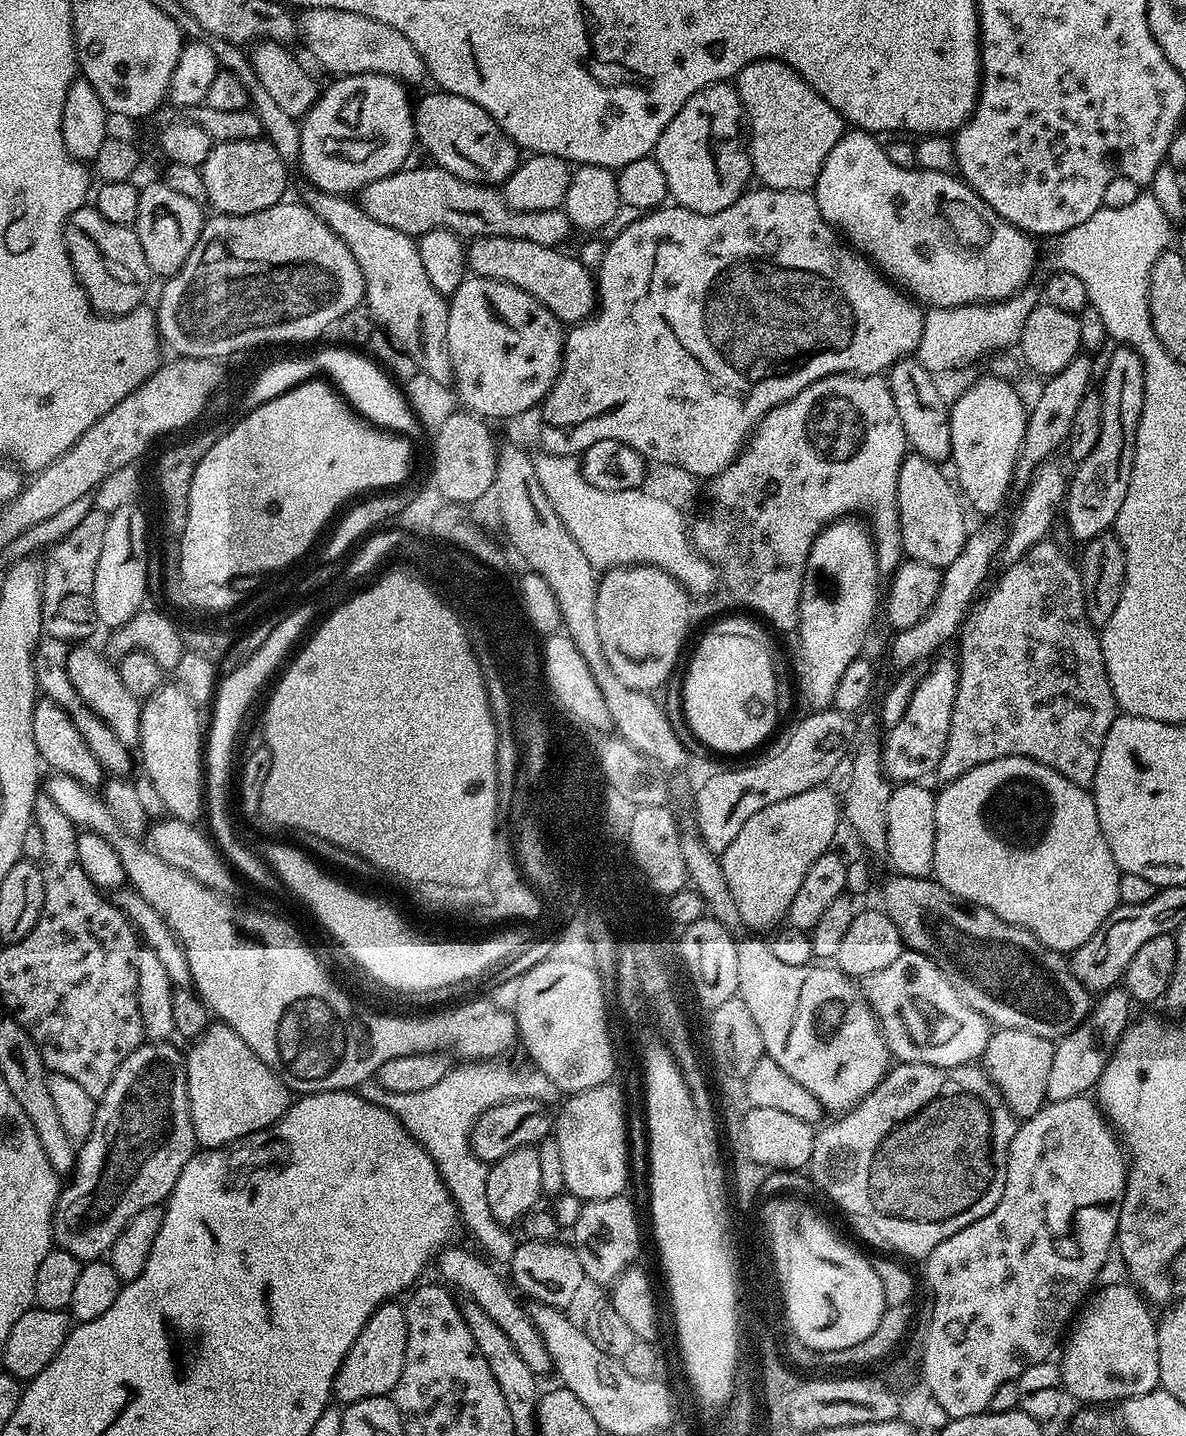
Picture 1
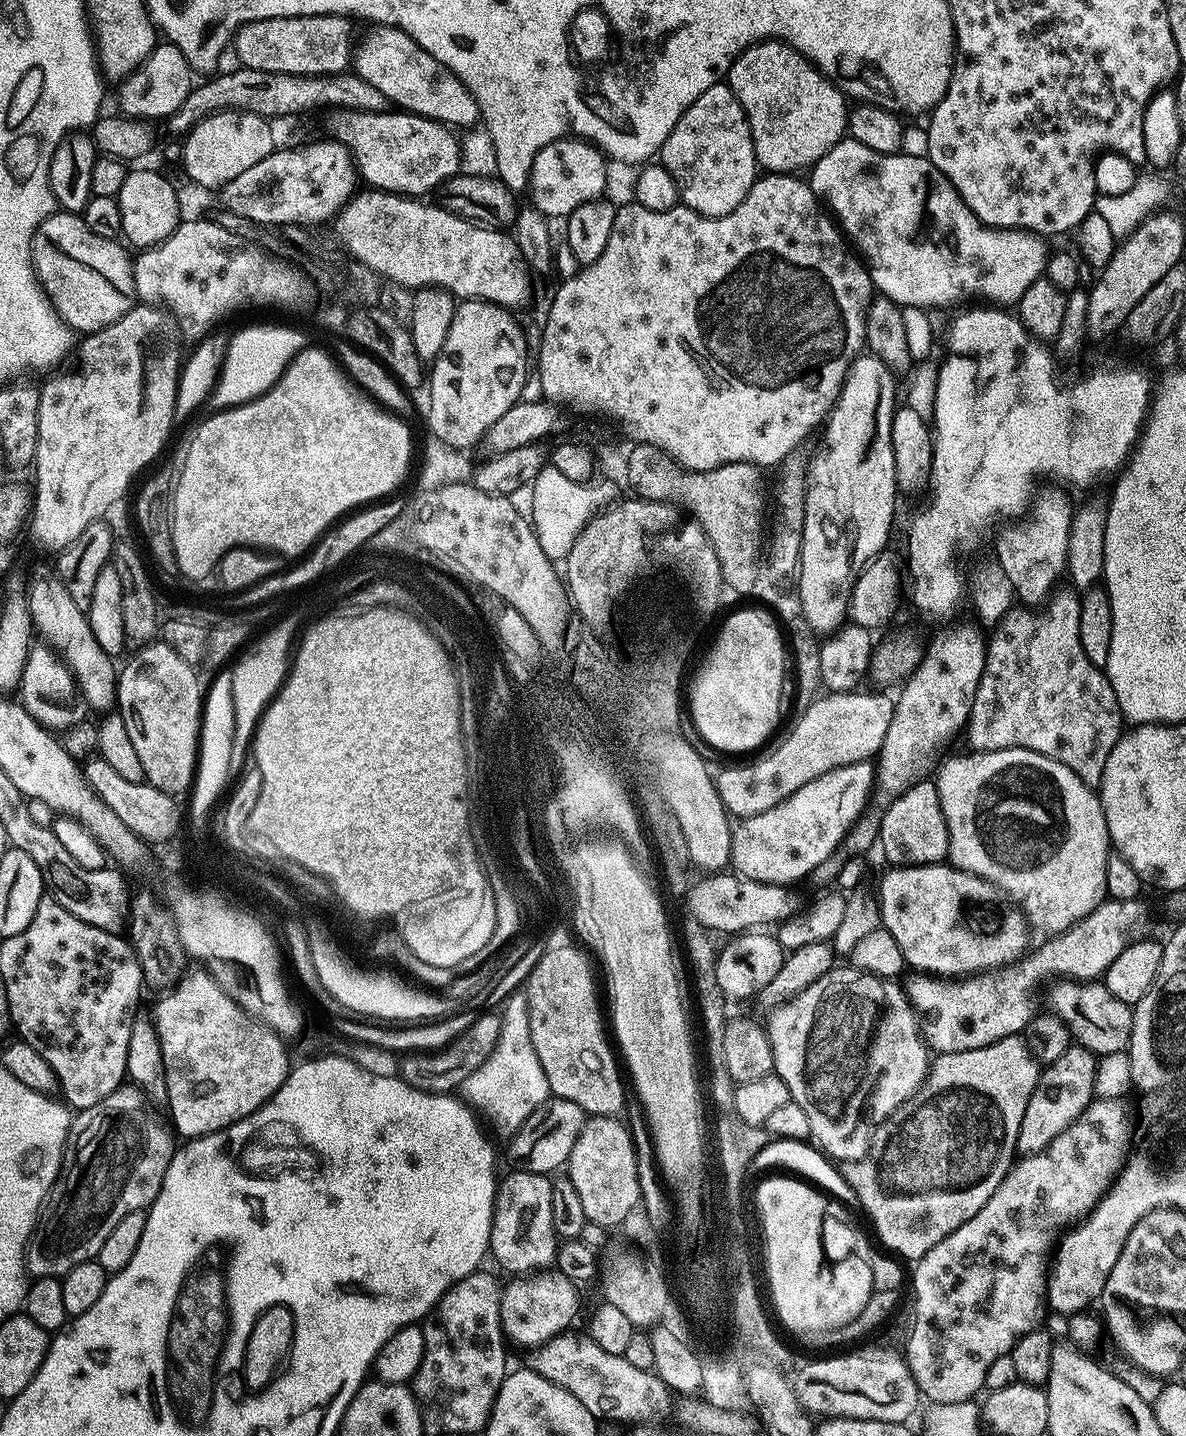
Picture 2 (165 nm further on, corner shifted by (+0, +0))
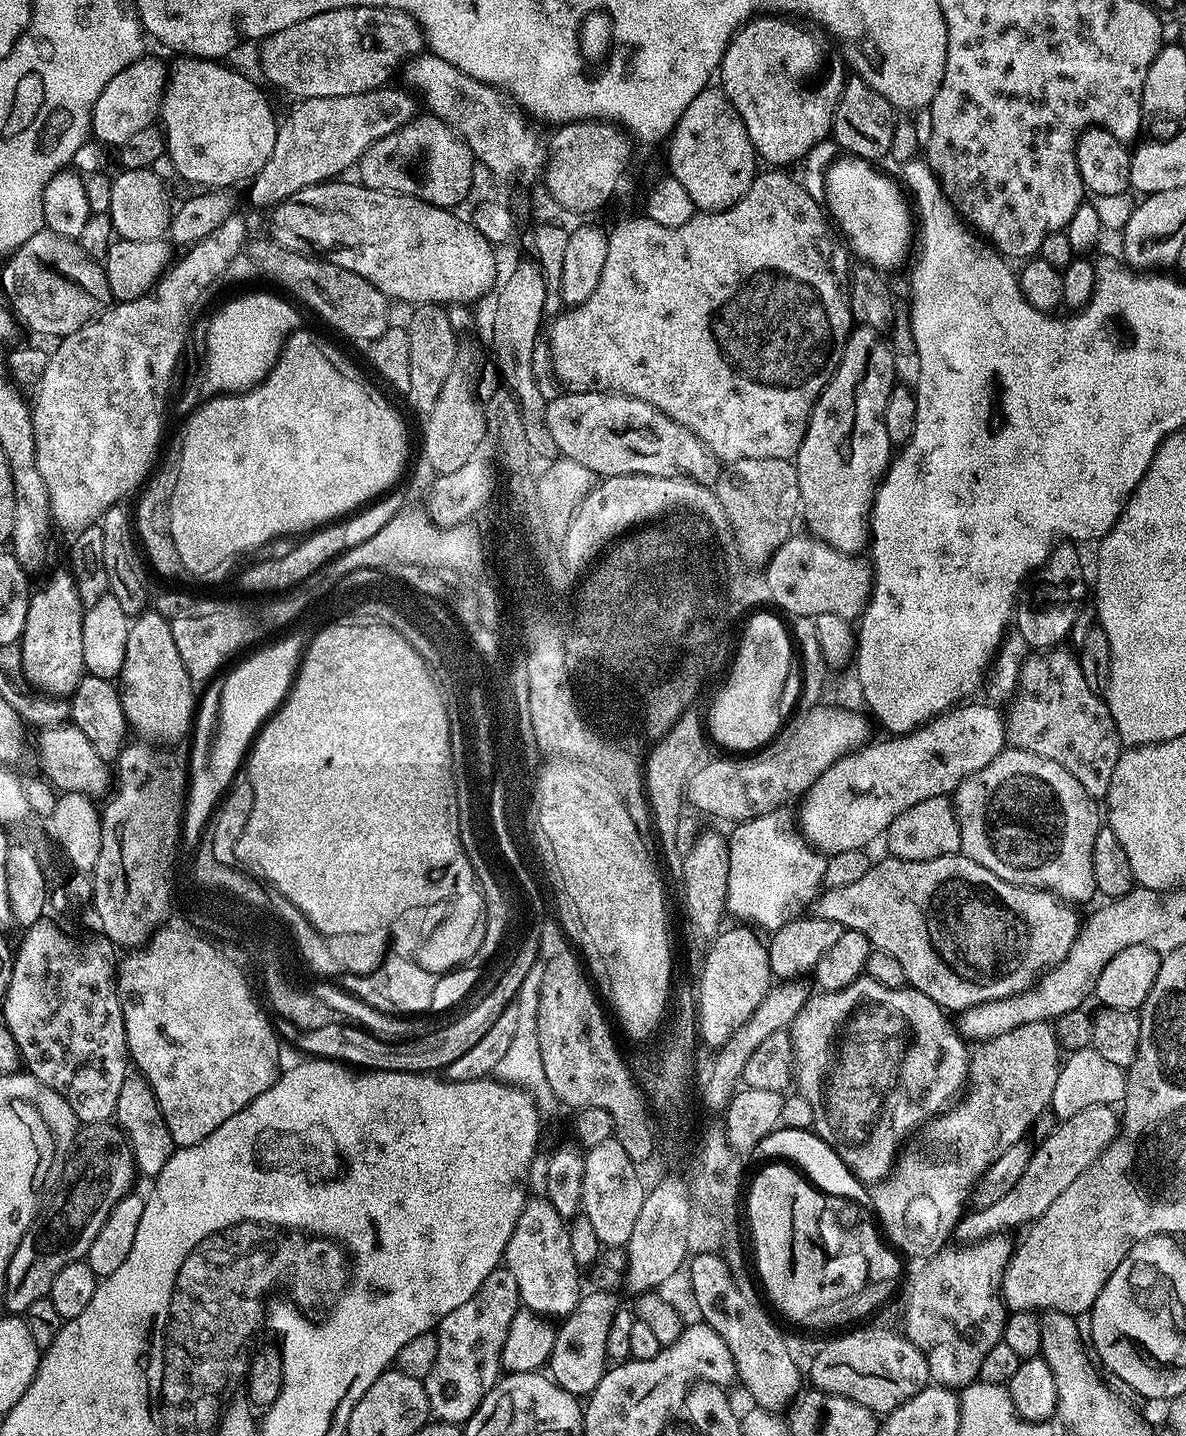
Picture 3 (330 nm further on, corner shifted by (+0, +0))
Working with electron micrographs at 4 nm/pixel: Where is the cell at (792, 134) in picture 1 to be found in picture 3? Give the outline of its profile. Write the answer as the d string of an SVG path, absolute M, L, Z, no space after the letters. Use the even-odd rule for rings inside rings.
M760 14L741 24L740 27L736 29L735 36L733 36L732 40L728 43L728 49L718 69L718 80L724 83L724 85L722 85L724 95L727 96L729 102L734 106L734 110L738 110L738 114L746 126L746 134L750 134L750 142L754 146L757 157L759 157L763 163L765 160L765 162L768 163L765 165L768 166L788 166L784 164L792 164L795 160L796 163L803 161L810 149L825 143L825 141L829 139L832 131L832 115L836 109L837 102L840 101L840 92L844 89L844 81L846 79L846 72L843 72L840 68L835 68L832 64L828 64L827 58L824 57L823 46L820 45L802 25L795 24L792 20L783 20L780 16L783 15Z

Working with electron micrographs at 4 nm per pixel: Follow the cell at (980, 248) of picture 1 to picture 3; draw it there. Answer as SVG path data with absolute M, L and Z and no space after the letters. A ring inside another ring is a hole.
M837 159L823 177L824 194L828 198L827 211L834 217L835 227L842 233L851 255L857 261L889 270L903 262L908 250L910 208L900 196L901 187L876 168L879 167L875 163L866 160Z

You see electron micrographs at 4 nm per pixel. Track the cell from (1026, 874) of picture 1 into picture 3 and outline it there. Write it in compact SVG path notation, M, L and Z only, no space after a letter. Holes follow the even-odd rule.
M1005 747L990 766L976 772L973 776L968 776L960 783L960 787L954 793L954 803L956 817L960 820L960 852L970 857L974 862L986 866L986 870L998 874L998 878L1008 880L1011 884L1022 884L1025 888L1047 890L1065 902L1077 902L1076 900L1086 900L1090 896L1097 895L1092 854L1094 852L1094 838L1098 838L1098 830L1102 827L1102 808L1101 805L1100 808L1096 805L1099 803L1093 796L1086 794L1084 784L1078 782L1078 778L1074 778L1074 774L1062 770L1062 766L1058 766L1058 762L1050 762L1050 758L1042 758L1038 754L1024 752L1020 748Z

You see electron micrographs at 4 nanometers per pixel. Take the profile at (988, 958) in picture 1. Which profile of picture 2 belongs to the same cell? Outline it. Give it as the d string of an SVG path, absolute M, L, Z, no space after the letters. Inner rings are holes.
M1060 978L1048 992L1051 1015L1068 1026L1068 1033L1079 1047L1089 1048L1097 1057L1123 1052L1130 1042L1133 1009L1126 1002L1114 998L1103 982L1081 982Z

